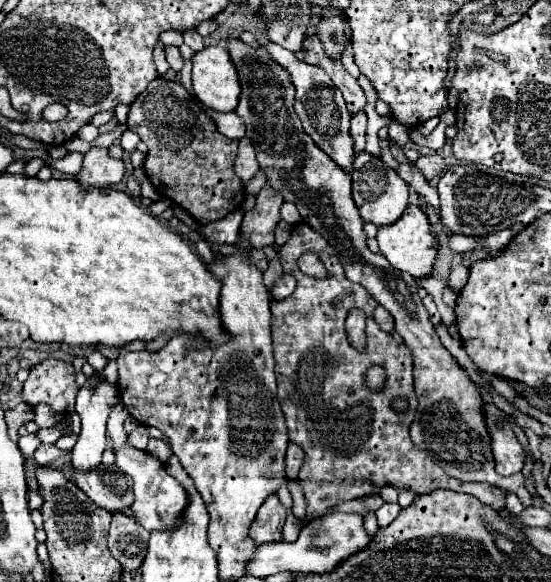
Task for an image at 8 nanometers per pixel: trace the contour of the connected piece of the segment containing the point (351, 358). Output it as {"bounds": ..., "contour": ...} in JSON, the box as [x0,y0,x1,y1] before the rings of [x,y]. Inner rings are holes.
{"bounds":[271,223,505,517],"contour":[[[297,223],[291,231],[291,237],[285,245],[279,247],[279,259],[285,273],[291,273],[297,279],[297,289],[293,295],[289,295],[283,301],[271,303],[273,313],[273,347],[275,347],[275,373],[279,383],[277,399],[281,403],[287,429],[289,429],[289,441],[301,445],[305,449],[305,463],[299,469],[299,479],[305,487],[307,497],[307,515],[309,517],[321,517],[325,511],[333,505],[339,505],[345,499],[359,499],[365,495],[375,495],[383,485],[393,487],[409,487],[417,495],[435,491],[435,489],[451,489],[451,491],[463,491],[469,495],[475,495],[483,503],[491,505],[493,509],[505,507],[505,491],[499,487],[493,487],[489,483],[463,483],[457,479],[451,479],[443,473],[441,467],[437,467],[427,453],[415,447],[415,443],[409,437],[409,427],[415,417],[417,399],[413,391],[413,361],[409,349],[401,349],[395,339],[381,331],[379,325],[373,321],[373,311],[377,307],[375,299],[367,289],[359,283],[351,283],[343,275],[343,265],[339,263],[339,257],[335,251],[331,251],[331,245],[307,223]],[[303,253],[315,253],[321,263],[327,269],[327,277],[317,279],[309,277],[299,269],[299,257]],[[359,307],[367,313],[367,345],[365,351],[357,351],[347,337],[345,331],[345,319],[349,309]],[[371,365],[381,365],[387,371],[387,379],[381,389],[369,389],[367,387],[367,369]],[[399,397],[405,397],[409,401],[409,407],[405,411],[395,411],[391,403]]]}

